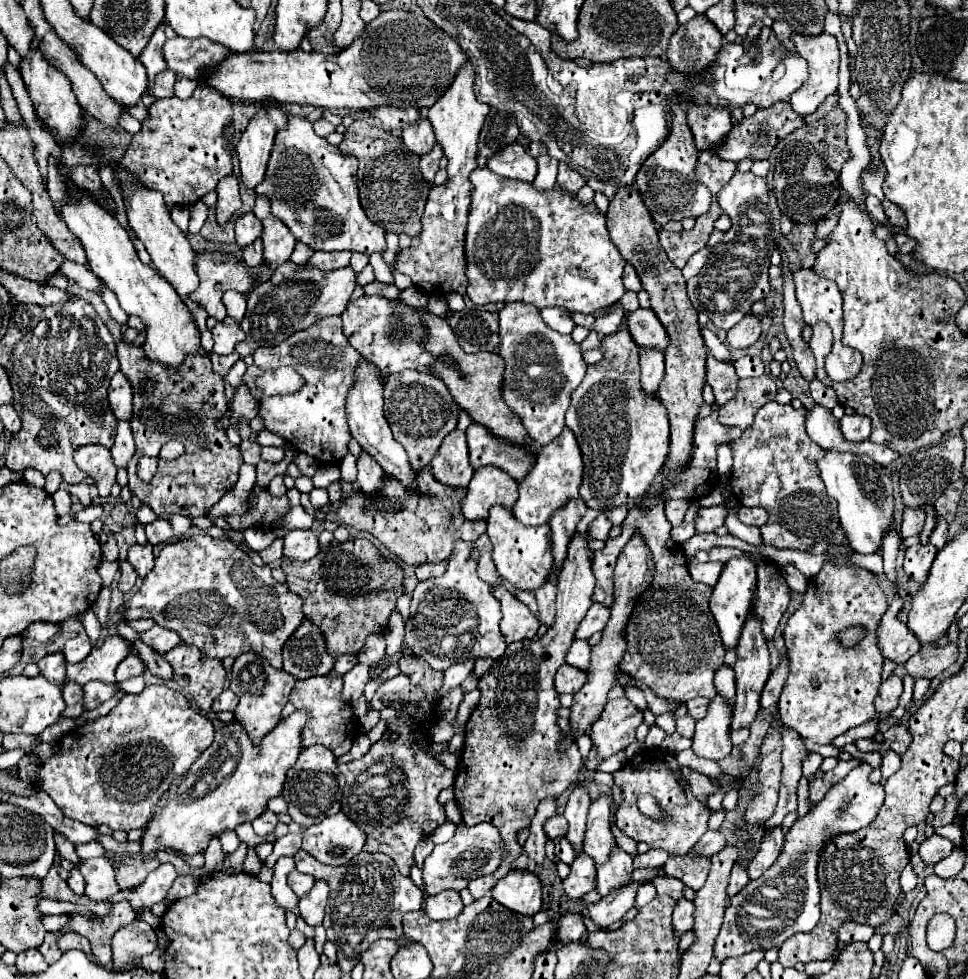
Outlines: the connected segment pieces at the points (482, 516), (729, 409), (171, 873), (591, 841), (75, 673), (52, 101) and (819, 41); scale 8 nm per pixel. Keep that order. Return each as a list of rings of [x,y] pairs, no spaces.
[[[477,468],[473,480],[467,486],[467,496],[463,500],[463,516],[467,520],[487,520],[489,508],[495,504],[511,510],[517,500],[517,488],[519,484],[499,468]]]
[[[763,374],[759,378],[747,378],[739,380],[739,390],[733,400],[723,404],[719,408],[719,422],[727,426],[739,426],[741,430],[749,428],[753,424],[755,412],[775,400],[777,394],[777,382],[771,380],[771,376]]]
[[[161,864],[157,870],[153,870],[143,884],[139,884],[135,890],[119,890],[113,900],[127,900],[133,908],[141,906],[153,906],[155,902],[165,900],[167,890],[177,878],[177,870],[173,864]]]
[[[601,794],[589,808],[587,832],[583,840],[583,852],[589,854],[599,866],[607,862],[611,848],[615,848],[615,838],[609,830],[609,814],[611,814],[609,796]]]
[[[105,636],[101,646],[95,646],[79,664],[67,664],[67,682],[87,684],[89,680],[115,680],[117,664],[131,652],[131,642],[123,636]]]
[[[33,48],[27,56],[21,58],[19,64],[19,72],[23,76],[23,82],[29,90],[31,102],[35,106],[35,112],[39,114],[39,118],[49,126],[55,128],[61,136],[61,140],[65,142],[67,136],[73,136],[75,132],[79,132],[83,128],[83,118],[81,118],[81,108],[75,100],[75,94],[71,92],[71,84],[67,84],[67,78],[63,76],[63,72],[59,72],[57,68],[53,68],[47,58],[39,52],[39,48]]]
[[[793,34],[791,40],[795,42],[797,54],[803,56],[809,64],[809,78],[803,84],[803,88],[799,88],[795,94],[791,94],[789,104],[793,106],[793,110],[801,116],[809,116],[815,114],[817,108],[825,102],[827,96],[837,92],[837,72],[839,72],[839,44],[837,38],[831,34],[819,34],[819,36],[801,36],[801,34]]]

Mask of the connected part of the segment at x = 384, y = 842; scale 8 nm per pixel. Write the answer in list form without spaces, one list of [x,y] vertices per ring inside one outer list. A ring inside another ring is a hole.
[[[415,654],[403,656],[399,660],[399,668],[411,680],[411,700],[407,702],[405,710],[399,712],[399,716],[387,724],[387,732],[383,734],[381,742],[375,742],[363,758],[359,758],[355,762],[341,764],[341,772],[347,780],[345,790],[343,790],[343,808],[341,810],[367,834],[367,842],[363,848],[365,852],[383,852],[383,854],[391,856],[393,862],[397,864],[399,872],[403,876],[409,876],[409,870],[413,866],[413,850],[415,850],[417,842],[421,838],[429,836],[439,824],[445,822],[445,810],[437,802],[437,796],[443,788],[453,786],[455,772],[445,768],[435,756],[429,754],[429,746],[431,746],[429,728],[437,722],[435,720],[435,704],[437,702],[435,700],[437,700],[439,690],[443,688],[443,672],[431,670],[431,666]]]

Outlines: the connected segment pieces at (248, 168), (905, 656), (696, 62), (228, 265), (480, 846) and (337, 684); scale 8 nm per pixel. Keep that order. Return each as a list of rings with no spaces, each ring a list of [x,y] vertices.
[[[279,108],[259,110],[247,124],[235,152],[241,168],[241,182],[247,190],[255,190],[263,182],[273,138],[279,128],[287,126],[287,114]]]
[[[895,590],[891,604],[889,604],[887,612],[883,614],[883,622],[879,624],[879,630],[881,630],[879,644],[883,644],[881,652],[885,658],[895,660],[897,664],[905,664],[921,648],[921,642],[907,628],[907,624],[897,620],[897,612],[901,606],[903,606],[903,598]]]
[[[699,14],[687,24],[681,24],[675,36],[671,36],[667,58],[675,72],[695,78],[715,62],[721,46],[721,32],[709,24],[703,14]]]
[[[197,252],[195,260],[197,260],[195,270],[197,270],[201,284],[193,292],[193,300],[203,304],[207,308],[209,316],[213,316],[215,320],[227,318],[227,308],[223,304],[223,294],[227,290],[237,290],[239,294],[249,296],[249,290],[255,288],[255,284],[259,282],[259,278],[253,272],[249,272],[241,260],[235,258],[235,254],[229,254],[229,252]]]
[[[481,822],[475,826],[457,826],[457,834],[445,842],[433,848],[433,852],[423,862],[423,892],[427,896],[435,896],[443,890],[463,890],[467,884],[479,876],[491,874],[503,860],[503,844],[499,838],[499,830],[493,824]]]
[[[315,676],[315,678],[299,680],[289,698],[289,702],[293,702],[295,708],[305,708],[311,714],[309,722],[303,728],[303,746],[313,746],[313,744],[327,746],[329,750],[333,750],[337,758],[349,752],[353,738],[357,734],[357,720],[353,718],[351,706],[343,702],[341,688],[343,688],[341,678],[331,680],[327,676]]]

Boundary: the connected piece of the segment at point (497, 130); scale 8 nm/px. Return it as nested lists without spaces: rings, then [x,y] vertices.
[[[491,108],[491,112],[487,114],[487,120],[485,120],[485,126],[481,130],[481,136],[479,136],[477,164],[485,166],[485,162],[491,154],[495,154],[497,150],[501,150],[503,146],[507,146],[511,142],[529,146],[531,140],[527,140],[527,136],[523,136],[519,132],[519,126],[511,114]]]

